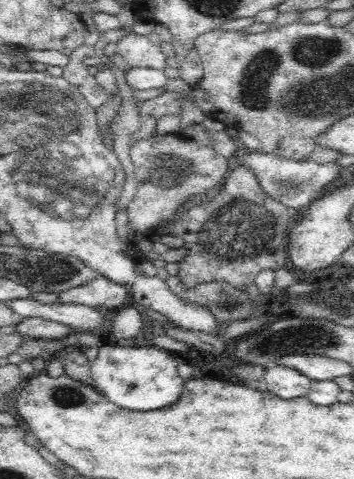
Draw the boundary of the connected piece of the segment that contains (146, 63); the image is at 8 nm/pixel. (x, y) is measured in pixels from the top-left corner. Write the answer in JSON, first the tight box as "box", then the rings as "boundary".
{"box":[117,32,167,70],"boundary":[[[130,32],[117,41],[117,53],[120,54],[131,67],[152,67],[164,70],[167,66],[166,56],[162,54],[160,46],[150,42],[148,36]]]}

